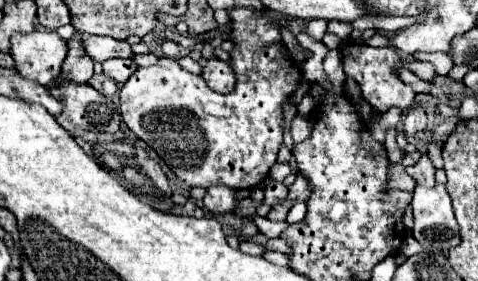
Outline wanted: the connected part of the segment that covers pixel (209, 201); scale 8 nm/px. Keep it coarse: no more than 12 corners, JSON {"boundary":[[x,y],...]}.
{"boundary":[[224,185],[208,187],[202,201],[210,213],[236,207],[234,191]]}

